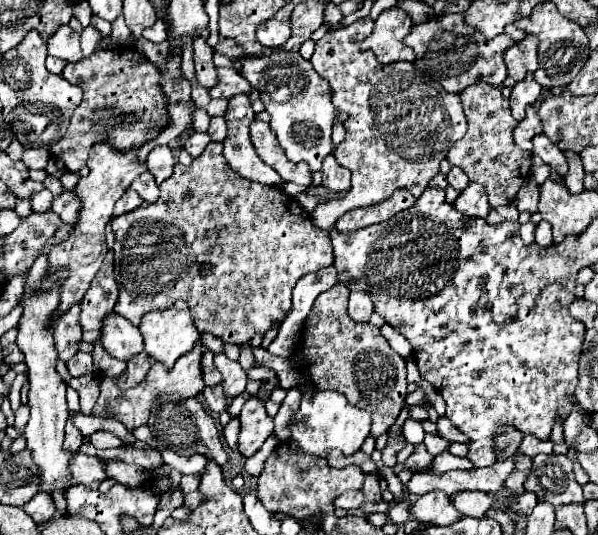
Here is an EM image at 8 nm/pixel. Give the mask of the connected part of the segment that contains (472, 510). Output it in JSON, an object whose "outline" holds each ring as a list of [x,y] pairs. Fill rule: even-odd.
{"outline":[[[458,491],[450,495],[452,505],[460,511],[460,515],[468,515],[468,517],[482,517],[494,503],[494,495],[492,493],[484,493],[484,491]]]}

